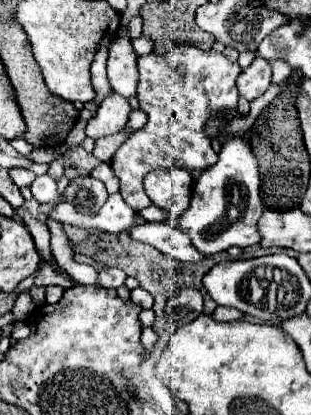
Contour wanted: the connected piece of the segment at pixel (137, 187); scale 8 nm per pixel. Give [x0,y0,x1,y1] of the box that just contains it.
[108,37,240,211]

